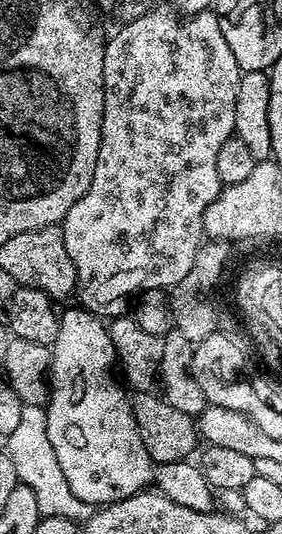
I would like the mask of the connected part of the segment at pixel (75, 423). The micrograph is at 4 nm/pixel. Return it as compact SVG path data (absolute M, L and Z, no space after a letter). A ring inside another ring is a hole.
M73 306L67 311L63 310L58 320L56 341L50 352L50 402L45 406L48 441L52 441L52 453L56 453L56 461L60 463L60 470L68 481L68 489L72 489L72 493L76 493L80 501L105 505L120 501L124 497L132 497L153 484L163 495L176 501L176 505L185 505L188 509L197 511L215 510L215 492L205 479L200 466L190 461L160 463L156 466L140 437L140 429L136 429L136 421L130 408L131 396L126 395L127 388L116 374L109 326L85 307Z

